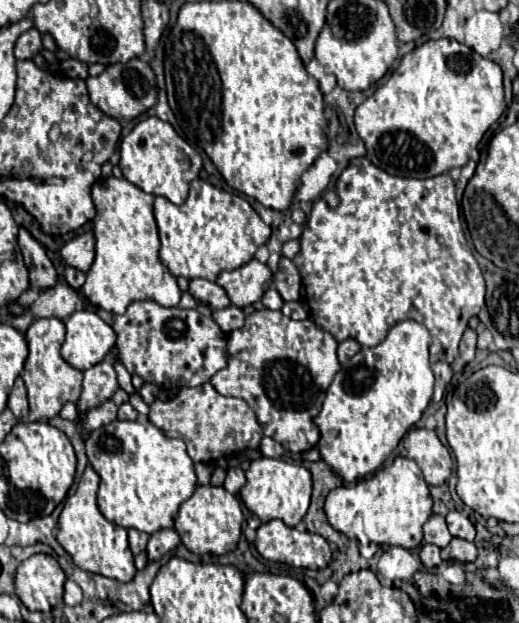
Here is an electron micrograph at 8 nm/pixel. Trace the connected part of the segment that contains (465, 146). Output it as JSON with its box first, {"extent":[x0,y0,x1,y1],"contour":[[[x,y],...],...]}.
{"extent":[355,39,503,177],"contour":[[[431,39],[407,53],[391,77],[355,109],[355,127],[365,143],[367,159],[399,177],[435,177],[469,161],[469,151],[479,145],[485,131],[503,115],[501,67],[481,57],[455,39]]]}

